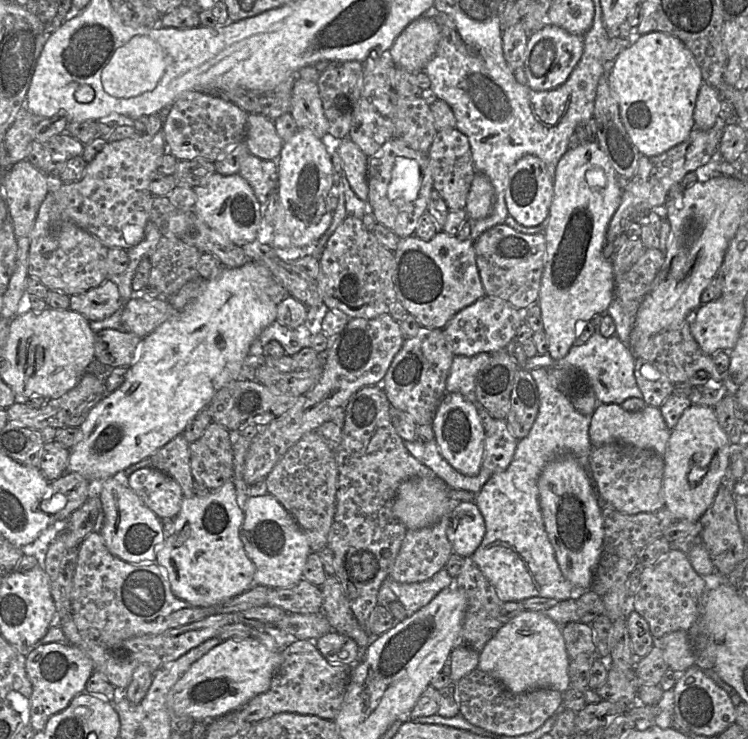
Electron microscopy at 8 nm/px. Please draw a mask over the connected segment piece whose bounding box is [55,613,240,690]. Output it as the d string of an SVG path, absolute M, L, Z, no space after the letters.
M219 613L182 627L169 629L161 634L120 640L110 634L101 633L96 628L79 629L73 619L73 614L71 617L62 617L55 621L55 624L62 628L70 644L82 649L92 659L95 671L101 673L115 688L124 690L128 687L133 672L139 665L148 665L152 671L156 671L206 640L217 637L223 627L234 623L240 623L237 613Z

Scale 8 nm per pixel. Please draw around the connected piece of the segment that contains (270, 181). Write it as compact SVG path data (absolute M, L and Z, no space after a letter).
M249 153L241 163L239 174L250 184L261 204L278 185L279 170L273 160L265 160Z

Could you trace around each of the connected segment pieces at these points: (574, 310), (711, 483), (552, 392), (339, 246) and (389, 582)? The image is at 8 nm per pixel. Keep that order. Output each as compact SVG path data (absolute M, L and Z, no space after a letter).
M597 142L580 143L576 148L566 151L559 160L554 174L554 194L549 210L549 222L544 231L545 264L538 297L548 354L553 360L560 360L569 352L582 322L589 321L596 314L604 315L615 298L612 261L603 257L602 247L606 241L609 222L621 203L621 197L622 188L618 182L618 175Z
M691 404L684 410L671 430L662 456L664 506L677 520L698 521L710 507L724 483L731 446L713 407Z
M534 368L529 372L537 386L539 410L529 434L518 440L513 459L506 470L492 473L481 467L476 476L466 476L442 457L434 439L425 443L419 440L403 443L414 458L431 469L449 488L476 495L474 503L484 518L486 532L471 558L504 603L531 597L576 600L585 591L576 590L564 577L556 561L543 523L538 478L548 462L562 455L574 456L589 480L593 478L589 464L593 447L589 437L591 415L579 413L569 397L553 386L547 368Z
M347 215L329 237L319 256L320 269L316 279L321 298L328 309L339 310L350 319L375 318L388 314L397 301L394 286L394 252L383 246L373 232L365 229L362 218Z
M445 568L437 572L433 577L417 583L398 583L392 579L386 579L385 584L396 595L409 617L426 606L443 589L454 586L455 578L452 578Z

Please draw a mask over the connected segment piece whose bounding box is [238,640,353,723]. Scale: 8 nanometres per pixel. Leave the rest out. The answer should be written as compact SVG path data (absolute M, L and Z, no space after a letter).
M298 640L280 652L280 664L272 677L269 689L240 707L239 714L250 723L282 712L315 715L322 719L334 720L343 704L352 667L332 664L320 654L314 642Z

